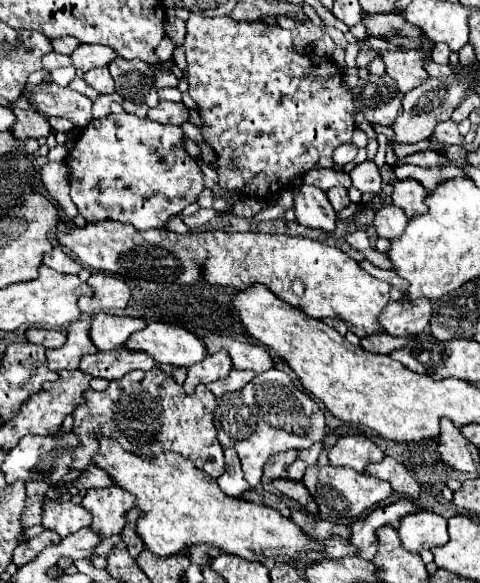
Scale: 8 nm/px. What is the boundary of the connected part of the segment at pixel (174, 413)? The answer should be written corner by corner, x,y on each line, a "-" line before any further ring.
153,367
149,371
131,371
125,377
111,381
105,391
87,389
83,397
87,401
77,405
73,411
73,433
79,437
73,469
81,471
91,465
91,457
97,453
95,435
101,433
119,441
133,453
149,457
159,451
175,451
195,461
209,477
217,479
223,475
223,447
217,441
213,425
215,395
207,391
205,385
199,385
191,395
185,395
183,387
175,383
171,375
165,375
159,367

